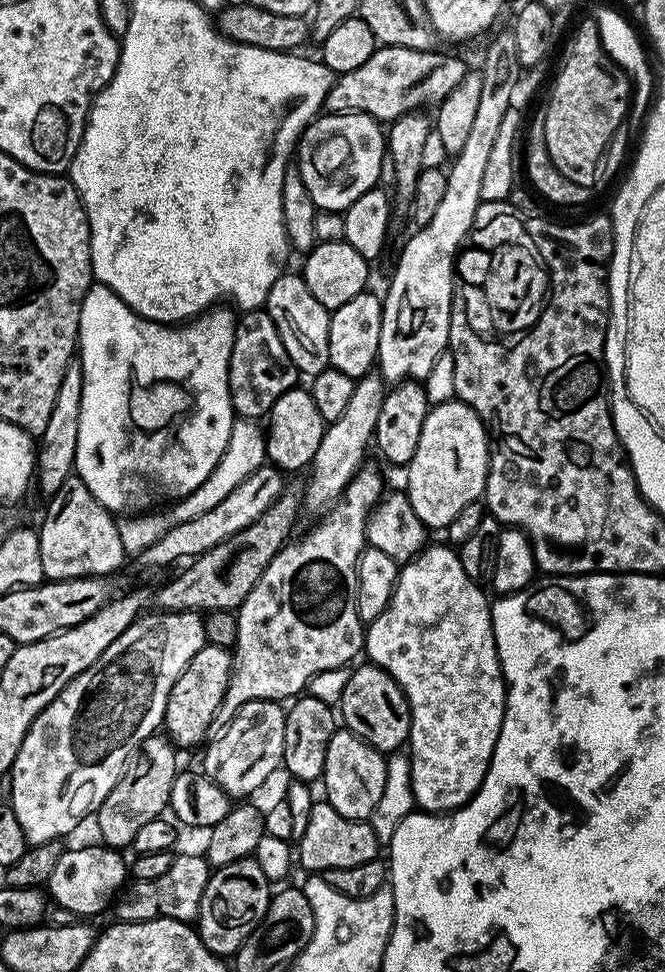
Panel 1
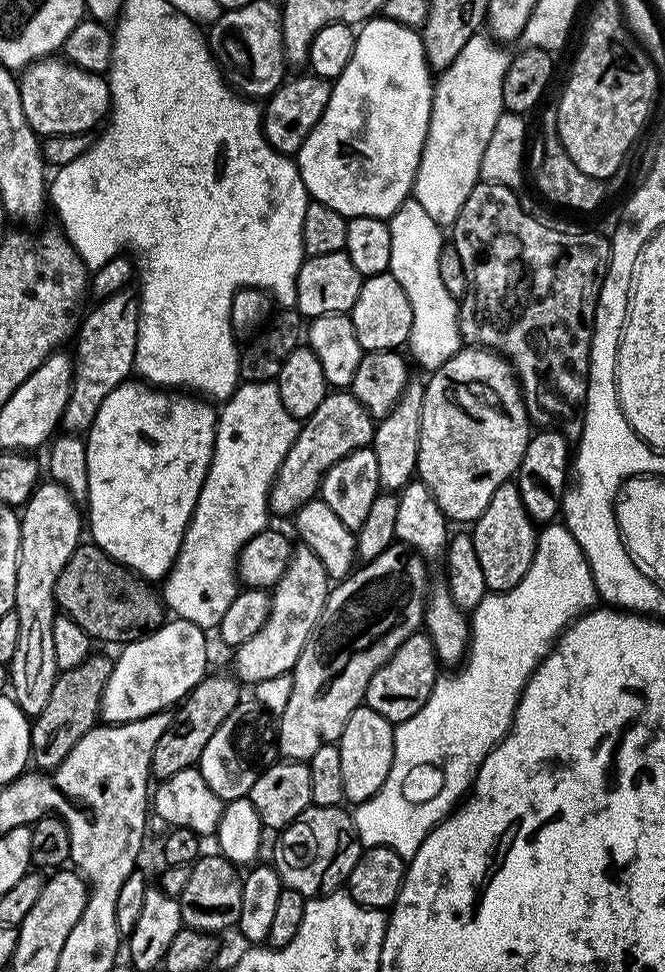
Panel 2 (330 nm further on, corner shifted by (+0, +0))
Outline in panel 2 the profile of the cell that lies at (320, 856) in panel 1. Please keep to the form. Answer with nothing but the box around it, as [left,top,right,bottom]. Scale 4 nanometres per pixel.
[272,806,362,898]

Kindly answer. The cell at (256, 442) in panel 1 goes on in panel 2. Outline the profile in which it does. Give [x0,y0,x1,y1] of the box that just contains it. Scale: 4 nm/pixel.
[162,380,301,630]

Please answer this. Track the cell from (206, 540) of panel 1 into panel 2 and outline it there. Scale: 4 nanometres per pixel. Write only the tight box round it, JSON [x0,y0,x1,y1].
[268,390,374,517]

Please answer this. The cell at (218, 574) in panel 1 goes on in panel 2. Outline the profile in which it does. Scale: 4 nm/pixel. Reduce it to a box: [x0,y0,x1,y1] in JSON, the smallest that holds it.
[31,655,114,770]

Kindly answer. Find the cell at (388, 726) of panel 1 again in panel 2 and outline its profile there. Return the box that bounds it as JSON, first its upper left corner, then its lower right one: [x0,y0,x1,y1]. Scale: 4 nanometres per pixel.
[364,630,438,726]

